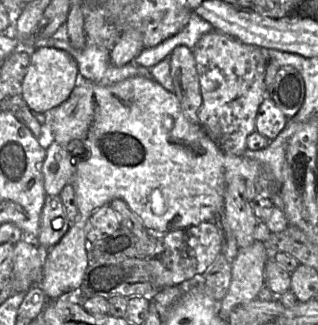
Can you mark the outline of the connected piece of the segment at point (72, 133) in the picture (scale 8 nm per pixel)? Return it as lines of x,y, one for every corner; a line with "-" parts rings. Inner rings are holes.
78,74
77,84
69,97
57,107
46,111
44,117
56,142
67,145
73,140
80,140
84,148
84,154
70,181
75,191
78,214
62,239
48,251
39,282
49,300
79,291
89,265
87,224
94,211
109,205
114,199
123,200
139,217
150,236
156,236
212,221
223,210
227,172
259,182
266,195
279,192
277,182
262,165
243,155
223,152
200,123
193,123
186,118
175,93
167,91
155,80
137,76
101,86

